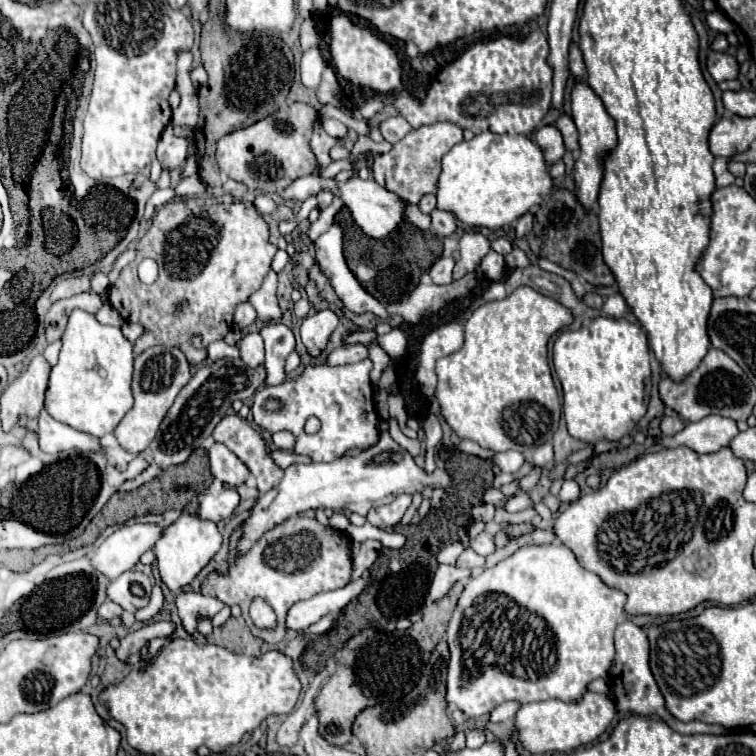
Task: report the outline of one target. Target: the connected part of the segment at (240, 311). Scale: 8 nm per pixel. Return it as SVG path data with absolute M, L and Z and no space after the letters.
M240 303L238 307L236 307L236 311L234 311L234 321L236 321L236 325L242 329L242 327L248 327L252 321L256 319L256 311L254 311L254 307L250 305L250 303Z

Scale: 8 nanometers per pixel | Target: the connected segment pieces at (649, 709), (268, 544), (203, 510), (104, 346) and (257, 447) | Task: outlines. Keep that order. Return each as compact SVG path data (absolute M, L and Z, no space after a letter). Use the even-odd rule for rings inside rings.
M624 621L616 627L616 657L614 657L614 665L610 671L610 693L614 697L614 705L618 713L636 713L642 717L648 715L658 715L662 717L674 731L682 733L682 735L690 735L690 733L724 733L728 729L724 727L716 727L716 725L706 725L702 721L688 721L682 723L678 719L674 719L672 715L668 715L668 711L664 709L664 699L656 687L656 681L652 679L650 667L648 667L648 639L646 633L634 625L632 621Z
M292 517L286 519L284 523L276 525L272 531L264 533L262 539L236 561L236 539L240 535L240 527L234 529L230 537L230 555L228 555L228 571L226 573L212 573L204 581L204 595L214 595L226 605L240 605L242 615L252 631L254 637L260 637L268 643L280 643L286 635L284 629L284 619L288 607L300 599L310 599L318 593L342 589L352 571L352 561L350 561L350 547L348 547L348 537L334 535L326 531L316 519L310 517ZM254 597L262 597L270 603L270 607L276 613L276 627L274 629L258 629L252 619L248 617L248 607Z
M224 489L220 495L208 493L196 501L196 513L204 521L218 523L222 519L228 519L234 513L238 501L240 501L240 497L238 497L236 489Z
M74 309L62 335L58 365L52 367L50 373L44 407L56 421L82 433L94 437L108 435L132 409L132 371L134 343L128 341L118 327L102 325L92 313Z
M226 415L212 433L214 441L224 443L230 451L234 451L240 461L250 469L250 473L256 477L258 491L264 493L272 487L276 487L284 475L282 469L276 467L276 463L270 459L266 451L266 443L256 433L248 421L244 421L240 415Z

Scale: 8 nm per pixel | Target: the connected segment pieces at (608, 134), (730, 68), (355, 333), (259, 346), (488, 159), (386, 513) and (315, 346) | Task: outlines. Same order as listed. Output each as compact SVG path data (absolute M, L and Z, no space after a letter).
M576 79L570 91L570 105L572 105L572 119L578 127L578 143L580 143L580 155L574 163L574 185L576 185L576 199L582 203L586 211L592 211L598 193L600 193L600 183L604 177L604 163L606 157L616 149L618 139L616 139L616 123L608 115L602 99L594 93L594 89L588 85L586 79Z
M716 51L708 53L706 67L708 67L708 71L716 83L724 81L724 79L736 79L738 77L738 63L728 53L716 53Z
M352 329L346 333L346 337L342 339L346 345L364 345L364 347L370 347L374 341L378 339L376 331L372 329Z
M248 333L238 341L240 349L240 359L248 367L258 367L264 361L264 341L260 333Z
M484 131L476 135L472 141L458 143L444 155L436 197L438 197L438 209L452 211L468 227L502 229L506 225L512 225L532 207L542 205L544 199L550 195L550 191L552 191L552 177L548 173L548 165L544 161L542 149L530 137L510 133L494 135L492 131Z
M398 495L392 503L374 507L374 509L368 513L368 521L370 521L372 525L380 527L380 529L392 527L392 525L400 523L400 519L404 517L404 513L406 513L410 501L412 501L410 495Z
M332 309L314 311L300 325L302 343L312 355L318 355L326 347L328 337L336 329L336 325L338 325L338 315Z

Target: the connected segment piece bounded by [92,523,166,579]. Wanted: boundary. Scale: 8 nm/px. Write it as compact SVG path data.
M132 523L114 531L92 555L92 565L108 579L136 567L138 559L156 545L164 533L162 523Z

